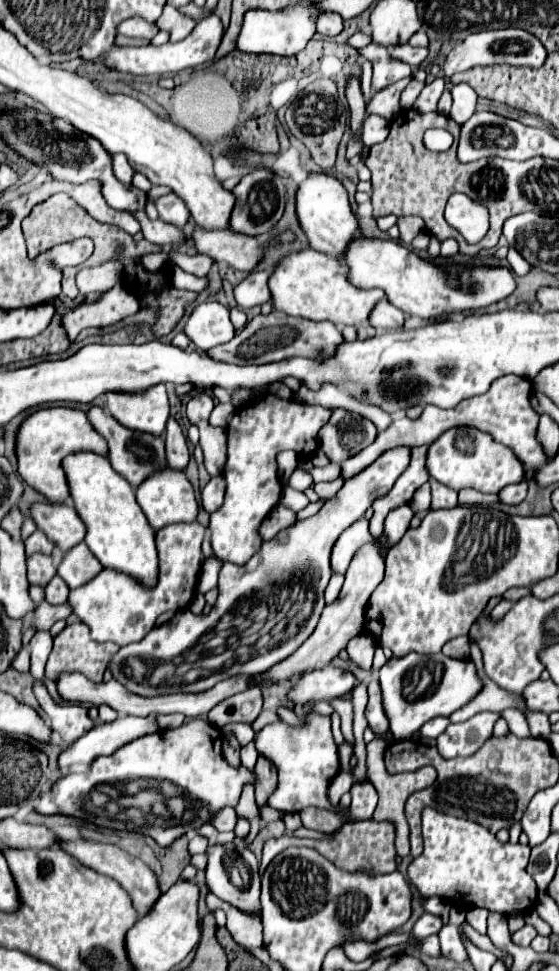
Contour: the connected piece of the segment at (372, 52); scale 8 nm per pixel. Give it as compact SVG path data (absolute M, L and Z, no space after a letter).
M370 43L370 45L360 48L359 52L364 53L374 65L372 91L380 91L380 89L388 87L390 83L396 83L396 81L400 81L400 79L404 79L412 73L410 65L406 65L402 61L396 61L396 59L390 59L386 47Z

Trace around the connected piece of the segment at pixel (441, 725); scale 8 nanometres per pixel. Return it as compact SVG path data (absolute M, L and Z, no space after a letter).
M434 717L434 719L430 719L430 721L426 721L422 727L420 727L420 733L422 733L422 737L432 737L432 739L436 739L446 727L450 725L450 719L448 717Z

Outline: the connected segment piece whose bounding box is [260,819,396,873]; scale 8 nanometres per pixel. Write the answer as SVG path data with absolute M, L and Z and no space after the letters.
M369 819L346 823L338 831L334 831L332 837L328 837L328 839L298 839L298 837L286 837L286 835L282 835L278 839L268 839L264 849L262 849L260 873L264 873L268 863L280 851L284 851L284 849L288 849L292 845L314 847L318 853L322 853L326 859L330 859L336 867L342 867L342 869L348 869L348 871L364 869L364 871L374 871L374 873L390 873L390 871L396 869L396 861L390 861L390 857L396 855L394 853L394 825L386 823L386 821L377 822Z

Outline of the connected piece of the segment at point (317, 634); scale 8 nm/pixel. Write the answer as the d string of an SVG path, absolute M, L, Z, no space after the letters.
M376 545L360 547L354 559L350 561L350 567L346 571L346 581L338 599L332 605L326 605L322 609L322 615L314 633L302 643L302 647L298 647L298 651L294 651L294 655L290 655L290 659L284 659L280 665L272 667L266 677L274 681L284 681L284 679L292 679L294 675L326 667L330 659L336 657L340 649L346 649L346 643L364 629L366 603L370 595L374 593L374 589L378 587L378 583L382 581L382 575L384 575L384 557L378 553L378 547Z

